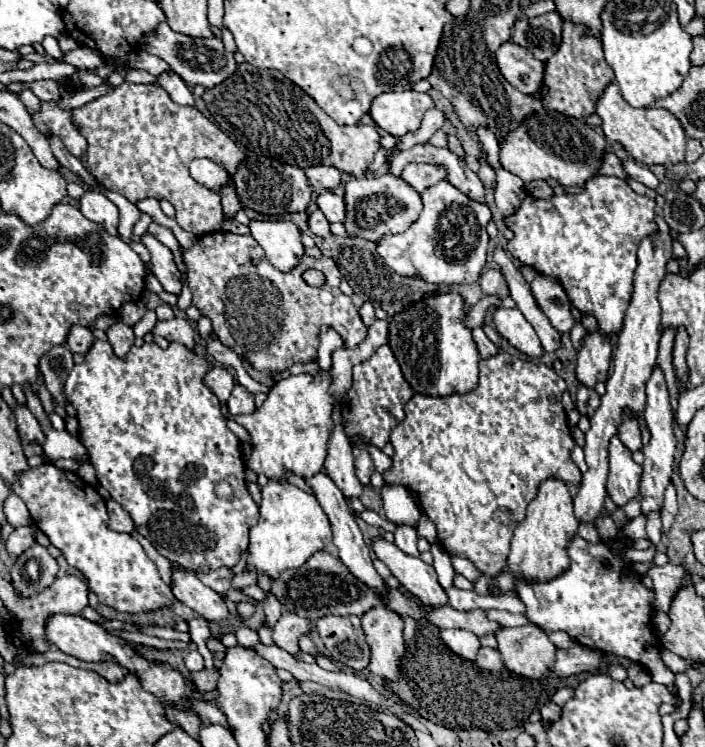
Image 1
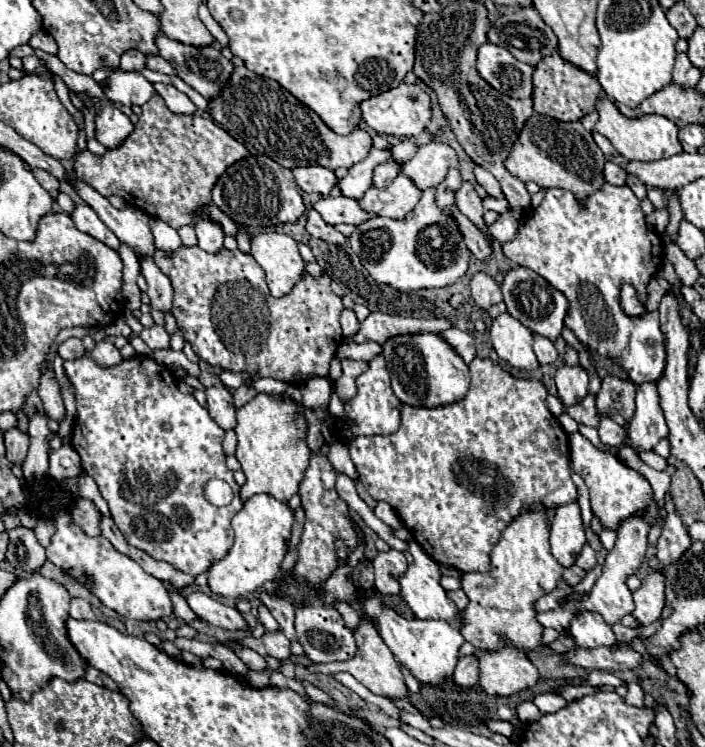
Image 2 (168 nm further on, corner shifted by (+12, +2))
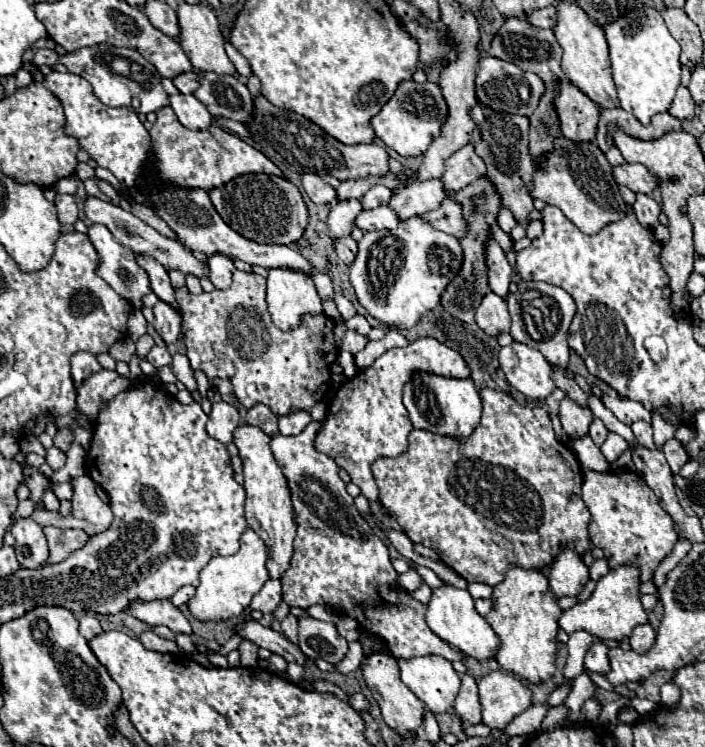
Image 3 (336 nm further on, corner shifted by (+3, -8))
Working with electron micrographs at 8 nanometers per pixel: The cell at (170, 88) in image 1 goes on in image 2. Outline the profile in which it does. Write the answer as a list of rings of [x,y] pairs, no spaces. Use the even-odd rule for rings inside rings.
[[[154,84],[154,90],[164,98],[166,106],[174,112],[174,114],[194,114],[196,106],[192,104],[192,100],[182,94],[180,90],[176,90],[172,84]]]

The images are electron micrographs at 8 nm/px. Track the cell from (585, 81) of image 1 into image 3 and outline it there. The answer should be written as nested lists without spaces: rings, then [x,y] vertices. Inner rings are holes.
[[[561,84],[555,98],[555,106],[559,112],[561,132],[567,140],[573,140],[573,142],[595,140],[601,112],[597,104],[591,102],[589,96],[585,96],[573,84]]]

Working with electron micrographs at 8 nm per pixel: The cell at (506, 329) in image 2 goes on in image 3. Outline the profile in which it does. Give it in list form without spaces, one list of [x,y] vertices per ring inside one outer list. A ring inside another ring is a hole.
[[[513,342],[499,350],[499,364],[507,382],[527,398],[545,400],[555,390],[551,364],[539,350]]]

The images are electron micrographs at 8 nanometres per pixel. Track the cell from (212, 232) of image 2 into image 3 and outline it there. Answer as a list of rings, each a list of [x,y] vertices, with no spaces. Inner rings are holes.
[[[215,254],[209,258],[209,268],[211,268],[211,282],[217,290],[225,290],[231,286],[231,272],[235,270],[233,262],[221,254]]]

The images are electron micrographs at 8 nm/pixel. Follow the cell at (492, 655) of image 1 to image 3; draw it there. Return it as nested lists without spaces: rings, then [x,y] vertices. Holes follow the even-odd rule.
[[[461,674],[461,690],[455,698],[455,714],[465,724],[481,722],[481,704],[477,694],[477,682],[469,674]]]

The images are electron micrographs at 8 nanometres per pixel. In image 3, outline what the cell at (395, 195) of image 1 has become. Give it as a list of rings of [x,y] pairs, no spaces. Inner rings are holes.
[[[433,178],[429,182],[413,182],[409,188],[395,194],[389,206],[397,210],[401,220],[407,220],[411,216],[419,216],[423,212],[439,208],[445,198],[449,198],[445,186],[441,184],[441,180]]]

